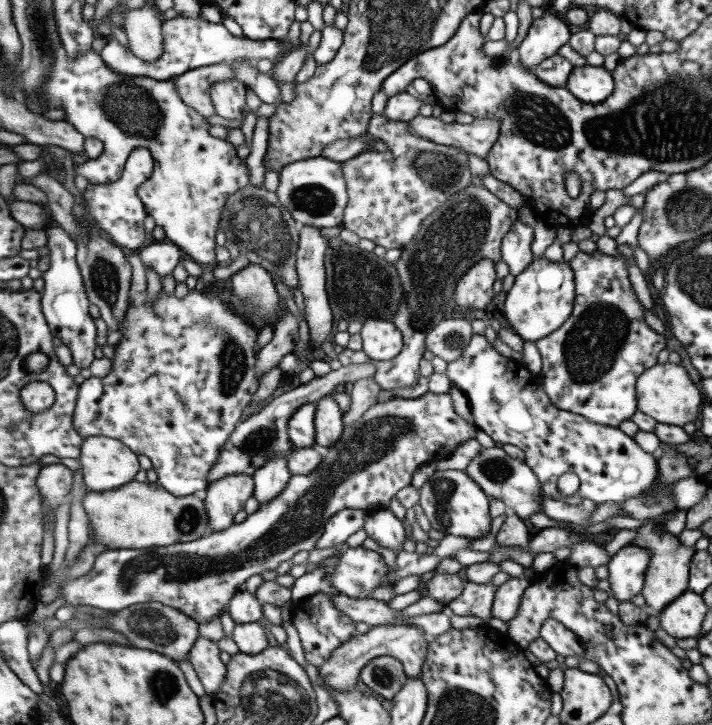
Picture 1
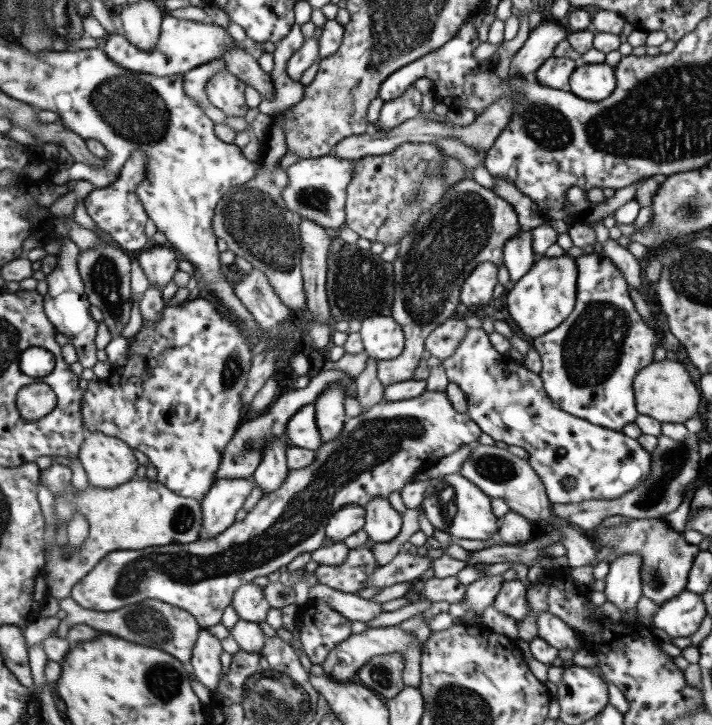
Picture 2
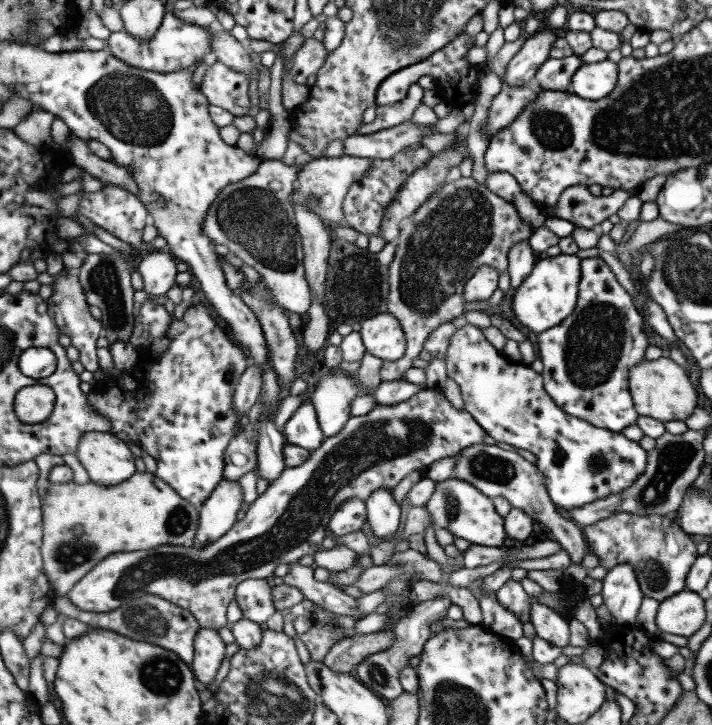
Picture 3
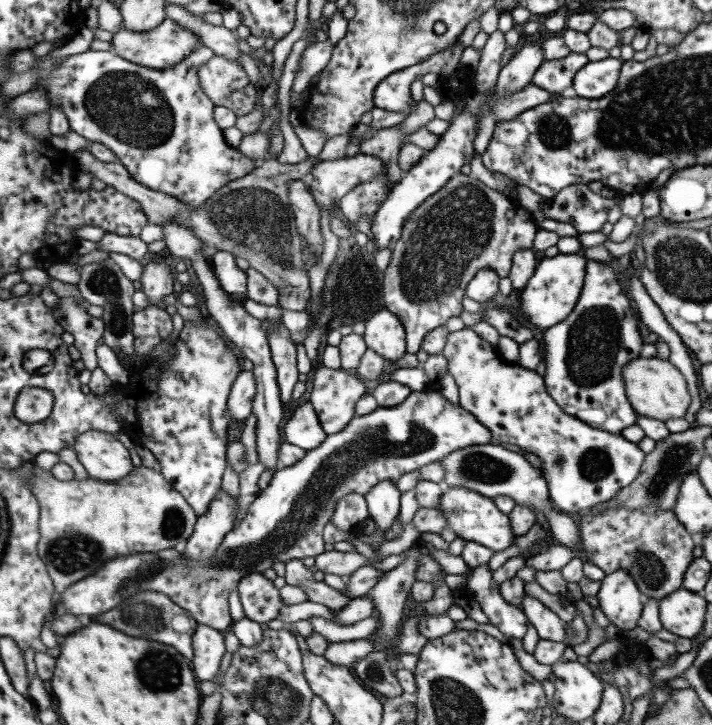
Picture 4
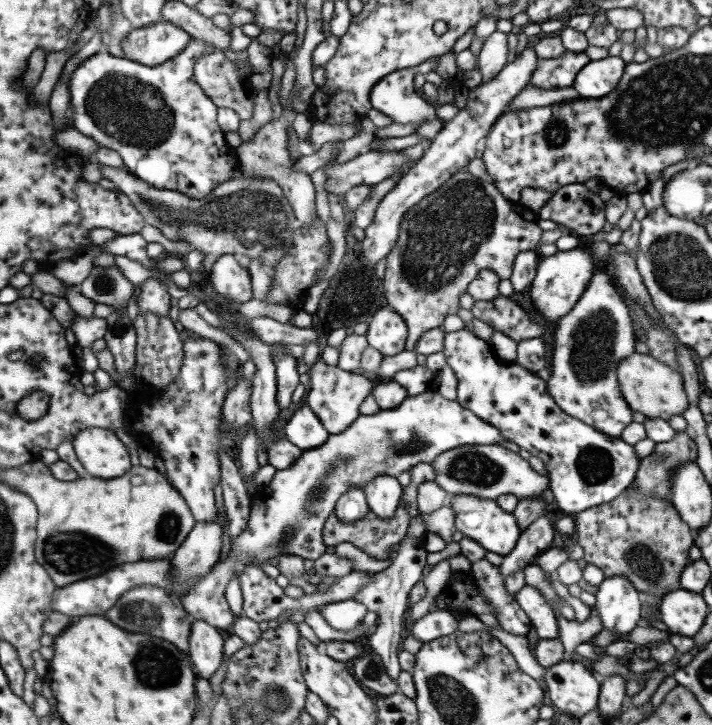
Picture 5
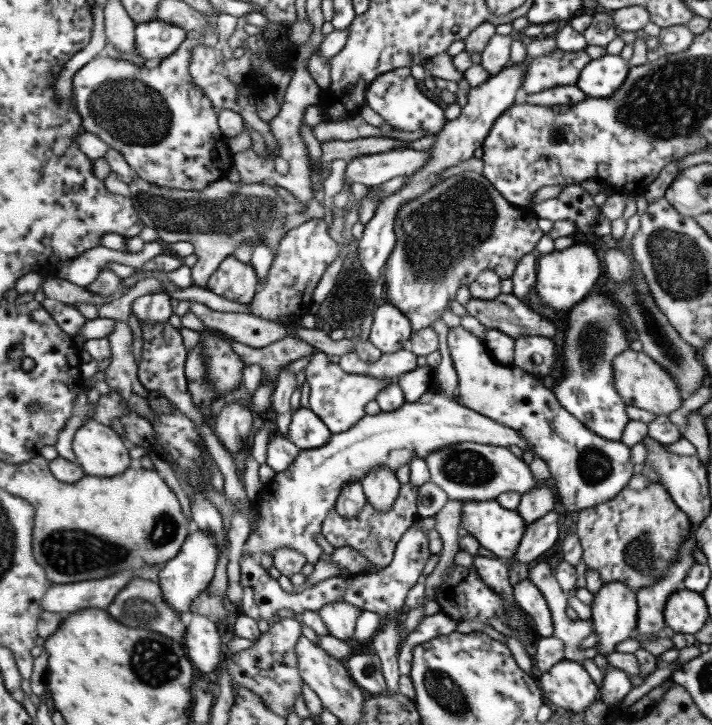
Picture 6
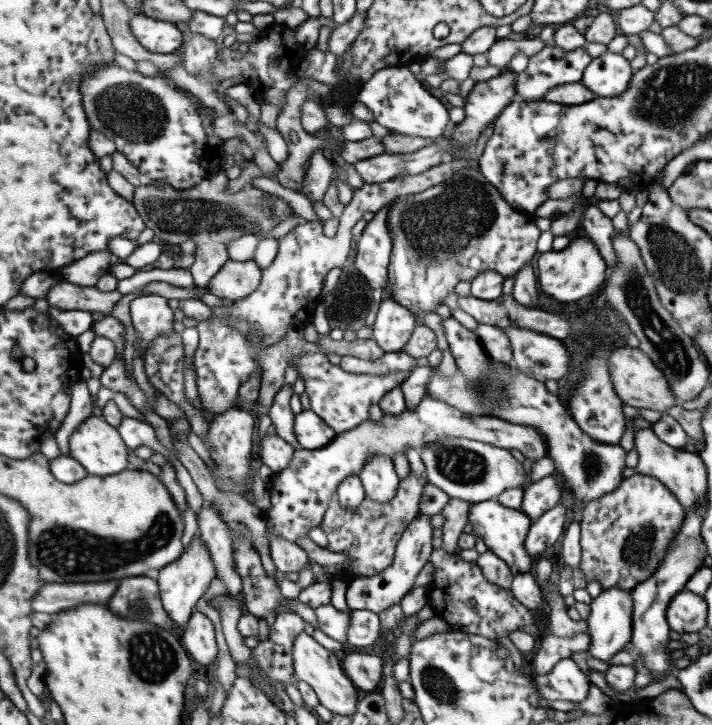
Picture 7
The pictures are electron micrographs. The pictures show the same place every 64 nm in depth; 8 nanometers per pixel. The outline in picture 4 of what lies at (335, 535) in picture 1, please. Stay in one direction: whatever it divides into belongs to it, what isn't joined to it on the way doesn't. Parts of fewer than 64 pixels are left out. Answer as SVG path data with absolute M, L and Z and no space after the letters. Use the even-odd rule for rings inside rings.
M351 492L339 500L339 506L335 508L335 516L331 518L331 524L341 532L351 532L357 526L361 526L369 518L365 496Z

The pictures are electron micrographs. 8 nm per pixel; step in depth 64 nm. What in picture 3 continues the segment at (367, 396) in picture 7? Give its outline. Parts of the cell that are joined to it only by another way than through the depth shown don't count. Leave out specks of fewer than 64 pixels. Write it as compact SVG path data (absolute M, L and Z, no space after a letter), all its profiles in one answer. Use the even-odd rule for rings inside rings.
M329 370L325 376L321 376L315 392L313 392L313 404L319 412L319 422L327 438L337 436L347 420L349 420L349 402L355 400L359 390L359 384L341 374Z

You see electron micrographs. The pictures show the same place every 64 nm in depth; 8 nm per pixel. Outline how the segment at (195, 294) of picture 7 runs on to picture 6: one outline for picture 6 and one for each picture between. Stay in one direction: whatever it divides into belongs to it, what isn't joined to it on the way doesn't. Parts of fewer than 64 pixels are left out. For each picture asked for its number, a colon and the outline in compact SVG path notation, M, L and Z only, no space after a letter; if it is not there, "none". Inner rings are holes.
6: M143 278L135 286L131 286L125 292L125 296L121 296L117 300L111 300L109 304L101 306L97 310L97 314L99 314L99 318L111 318L111 320L123 320L123 322L127 322L129 316L131 316L131 312L133 312L135 300L141 298L141 296L147 296L147 294L157 294L157 292L167 294L165 288L161 288L161 282L157 282L155 278Z

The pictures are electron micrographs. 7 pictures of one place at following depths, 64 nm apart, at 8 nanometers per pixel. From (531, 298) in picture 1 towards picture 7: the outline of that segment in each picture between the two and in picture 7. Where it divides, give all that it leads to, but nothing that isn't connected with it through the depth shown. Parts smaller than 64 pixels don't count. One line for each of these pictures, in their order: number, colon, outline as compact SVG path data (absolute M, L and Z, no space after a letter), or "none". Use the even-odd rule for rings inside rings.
2: M567 254L559 258L541 258L533 262L533 266L523 274L513 288L505 296L507 312L511 320L517 324L517 328L531 338L543 336L551 330L555 330L559 324L563 324L569 314L575 308L577 300L577 268L575 268L575 258L569 258Z
3: M559 254L555 258L545 258L535 262L531 274L521 282L519 288L515 288L511 310L513 316L521 326L525 326L529 332L541 334L551 328L555 328L559 322L563 322L569 314L573 314L579 298L579 270L581 260L573 254Z
4: M583 252L557 254L553 258L543 258L535 266L533 276L527 280L525 288L519 294L519 314L539 330L549 330L555 324L559 324L561 320L565 320L573 312L573 308L581 296L585 264L587 264L587 260L583 258Z
5: M573 248L573 250L565 250L565 252L557 252L553 256L545 256L537 268L535 268L535 278L529 286L529 294L531 294L531 306L541 314L541 318L545 322L557 322L563 316L567 316L567 312L573 310L575 302L583 296L593 270L597 266L597 260L589 254L589 248Z
6: M573 244L565 250L553 250L551 254L545 254L537 260L537 280L533 290L537 292L539 300L553 312L569 312L591 292L597 280L603 278L605 274L601 274L595 250L589 244Z
7: M585 238L571 240L571 244L567 248L563 248L561 252L541 254L537 258L539 292L557 300L557 304L571 304L585 296L589 296L593 300L595 296L599 296L603 292L603 284L605 284L607 276L609 276L609 270L607 270L605 260L601 258L597 246Z

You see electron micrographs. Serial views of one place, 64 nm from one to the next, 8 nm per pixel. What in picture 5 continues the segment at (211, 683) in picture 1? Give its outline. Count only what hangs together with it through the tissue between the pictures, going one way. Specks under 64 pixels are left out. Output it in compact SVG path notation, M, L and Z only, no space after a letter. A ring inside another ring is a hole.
M195 620L193 634L189 638L189 656L199 678L209 680L221 668L223 660L227 660L223 646L225 640L217 626L207 620Z

